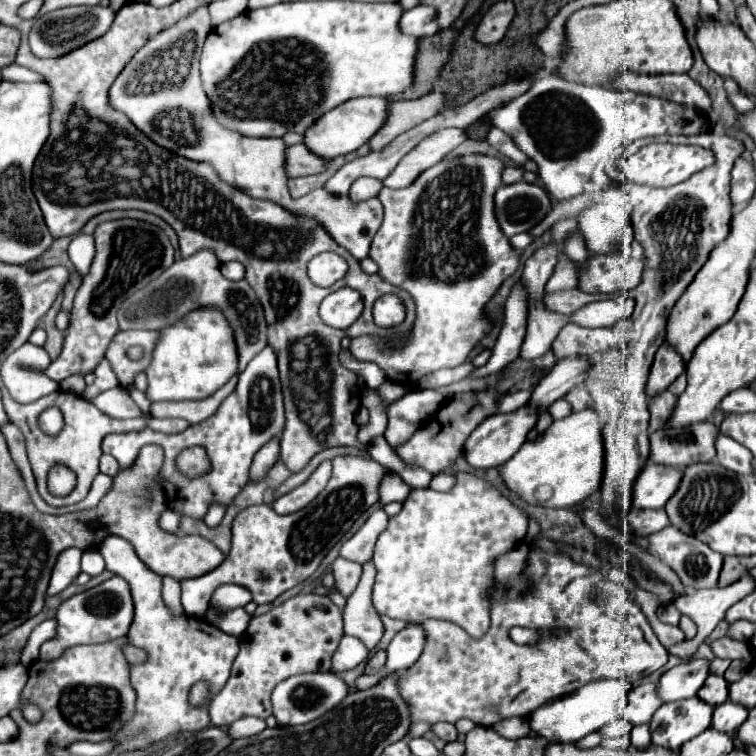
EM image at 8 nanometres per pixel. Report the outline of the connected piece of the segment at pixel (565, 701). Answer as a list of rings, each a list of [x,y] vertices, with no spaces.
[[[594,680],[578,688],[572,696],[556,698],[546,702],[530,716],[530,728],[544,736],[548,742],[576,742],[590,732],[600,730],[604,724],[616,722],[622,718],[622,708],[626,708],[630,682],[626,680]]]

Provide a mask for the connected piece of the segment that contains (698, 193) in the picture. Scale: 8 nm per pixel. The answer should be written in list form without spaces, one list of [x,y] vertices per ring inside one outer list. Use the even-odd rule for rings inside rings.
[[[726,134],[660,136],[650,138],[648,142],[696,144],[702,148],[710,148],[716,154],[716,164],[672,188],[630,184],[630,202],[634,206],[632,228],[636,240],[644,248],[646,258],[646,272],[642,284],[628,292],[628,296],[636,302],[634,314],[626,320],[616,322],[614,326],[596,330],[582,328],[578,324],[566,324],[552,344],[552,350],[554,354],[558,354],[558,358],[586,356],[594,364],[600,364],[600,370],[594,374],[594,378],[588,378],[582,386],[592,394],[594,402],[606,404],[610,416],[606,418],[606,426],[602,430],[606,462],[604,480],[600,486],[600,504],[608,518],[614,508],[622,508],[622,512],[630,512],[632,508],[634,480],[644,470],[650,456],[646,376],[650,374],[650,364],[656,350],[666,342],[666,320],[676,300],[684,294],[696,272],[704,266],[710,248],[722,242],[730,232],[730,170],[734,166],[734,160],[744,152],[742,142]]]

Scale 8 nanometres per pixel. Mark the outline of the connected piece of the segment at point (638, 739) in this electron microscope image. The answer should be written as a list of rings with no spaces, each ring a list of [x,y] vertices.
[[[648,722],[642,724],[642,726],[634,726],[634,730],[632,730],[632,744],[636,748],[646,748],[650,744],[650,726],[648,726]]]

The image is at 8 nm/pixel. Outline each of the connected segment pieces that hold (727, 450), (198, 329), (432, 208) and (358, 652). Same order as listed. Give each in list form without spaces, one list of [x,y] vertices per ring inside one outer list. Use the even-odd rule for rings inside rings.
[[[718,436],[716,440],[716,448],[718,448],[718,456],[716,462],[722,464],[724,468],[738,472],[738,474],[752,474],[752,452],[746,450],[742,444],[734,442],[728,436]]]
[[[200,308],[190,312],[174,326],[160,330],[160,340],[154,358],[146,368],[148,392],[152,402],[158,400],[204,400],[222,388],[238,368],[238,352],[234,344],[234,330],[216,308]]]
[[[444,128],[430,134],[398,162],[394,172],[384,180],[384,186],[388,188],[382,188],[378,194],[378,200],[384,206],[384,217],[380,230],[372,240],[372,260],[380,266],[378,274],[386,282],[408,290],[416,300],[416,330],[412,330],[398,346],[394,346],[394,338],[390,340],[392,344],[386,344],[380,336],[358,336],[352,338],[350,352],[358,360],[378,364],[386,376],[398,384],[414,384],[430,372],[464,364],[472,348],[492,330],[492,320],[484,314],[484,306],[498,292],[502,282],[520,266],[520,254],[500,232],[494,216],[494,192],[502,186],[502,160],[486,154],[464,154],[456,158],[446,156],[466,138],[466,132],[460,128]]]
[[[344,636],[332,658],[332,672],[344,672],[356,668],[368,658],[368,648],[354,636]]]

